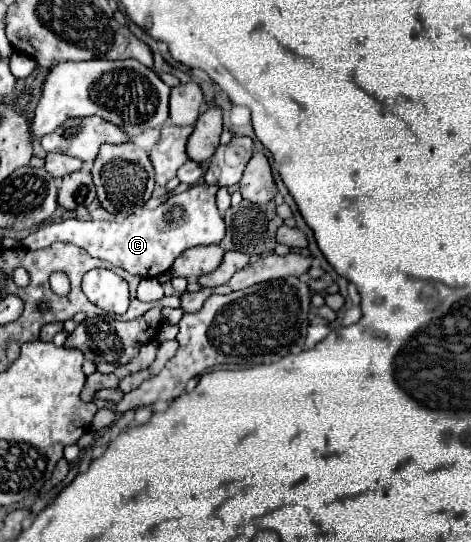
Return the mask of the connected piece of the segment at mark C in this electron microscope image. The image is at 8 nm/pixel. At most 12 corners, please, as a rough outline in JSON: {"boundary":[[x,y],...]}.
{"boundary":[[197,183],[125,221],[65,219],[29,251],[65,241],[157,277],[189,247],[217,245],[217,187]]}

